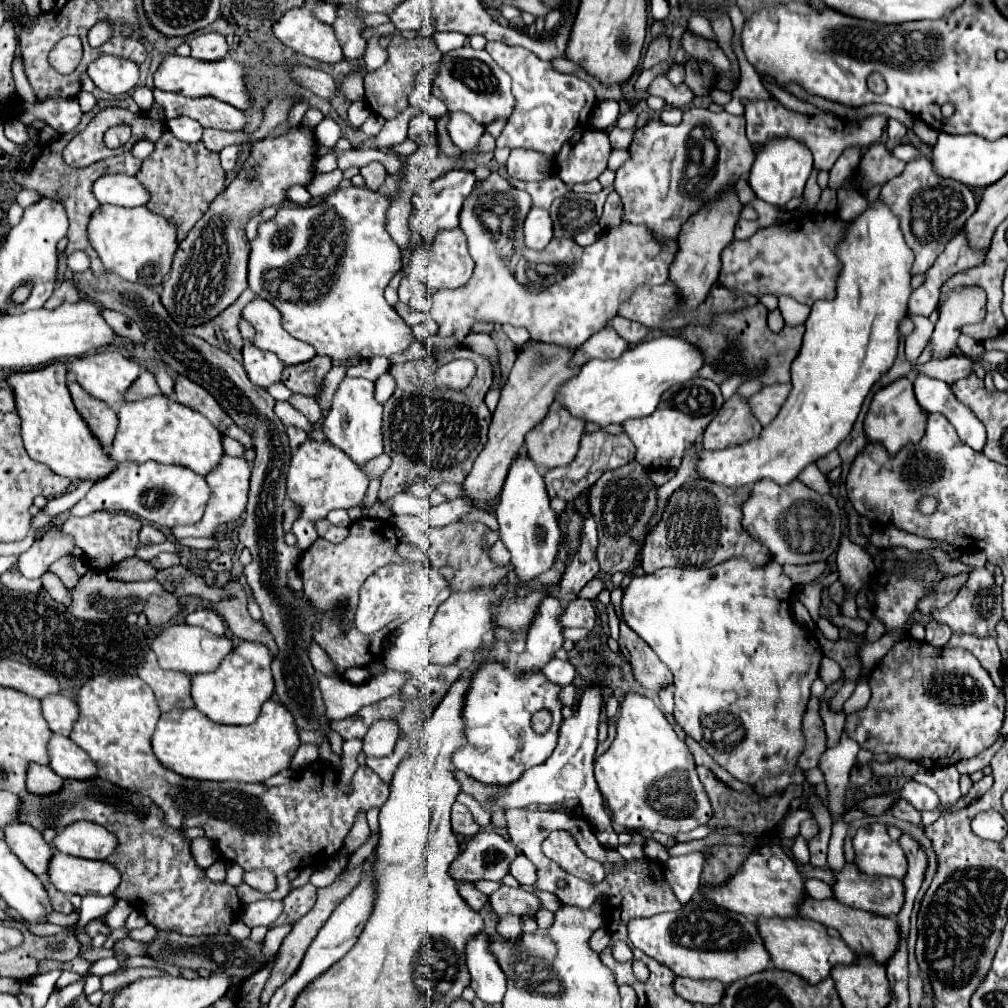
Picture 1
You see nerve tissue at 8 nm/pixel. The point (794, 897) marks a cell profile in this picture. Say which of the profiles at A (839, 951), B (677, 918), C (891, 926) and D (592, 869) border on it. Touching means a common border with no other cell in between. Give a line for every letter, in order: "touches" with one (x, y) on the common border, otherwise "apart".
A: touches (778, 917)
B: touches (731, 910)
C: touches (800, 903)
D: apart

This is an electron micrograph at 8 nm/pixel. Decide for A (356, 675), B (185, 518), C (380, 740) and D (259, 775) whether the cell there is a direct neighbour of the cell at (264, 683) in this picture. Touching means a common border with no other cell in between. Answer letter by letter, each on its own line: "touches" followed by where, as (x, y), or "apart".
A: apart
B: apart
C: apart
D: touches (232, 724)

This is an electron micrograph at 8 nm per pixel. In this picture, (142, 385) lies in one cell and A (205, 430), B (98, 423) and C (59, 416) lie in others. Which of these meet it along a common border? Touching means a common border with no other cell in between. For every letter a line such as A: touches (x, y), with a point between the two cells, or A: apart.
A: touches (142, 399)
B: apart
C: apart

